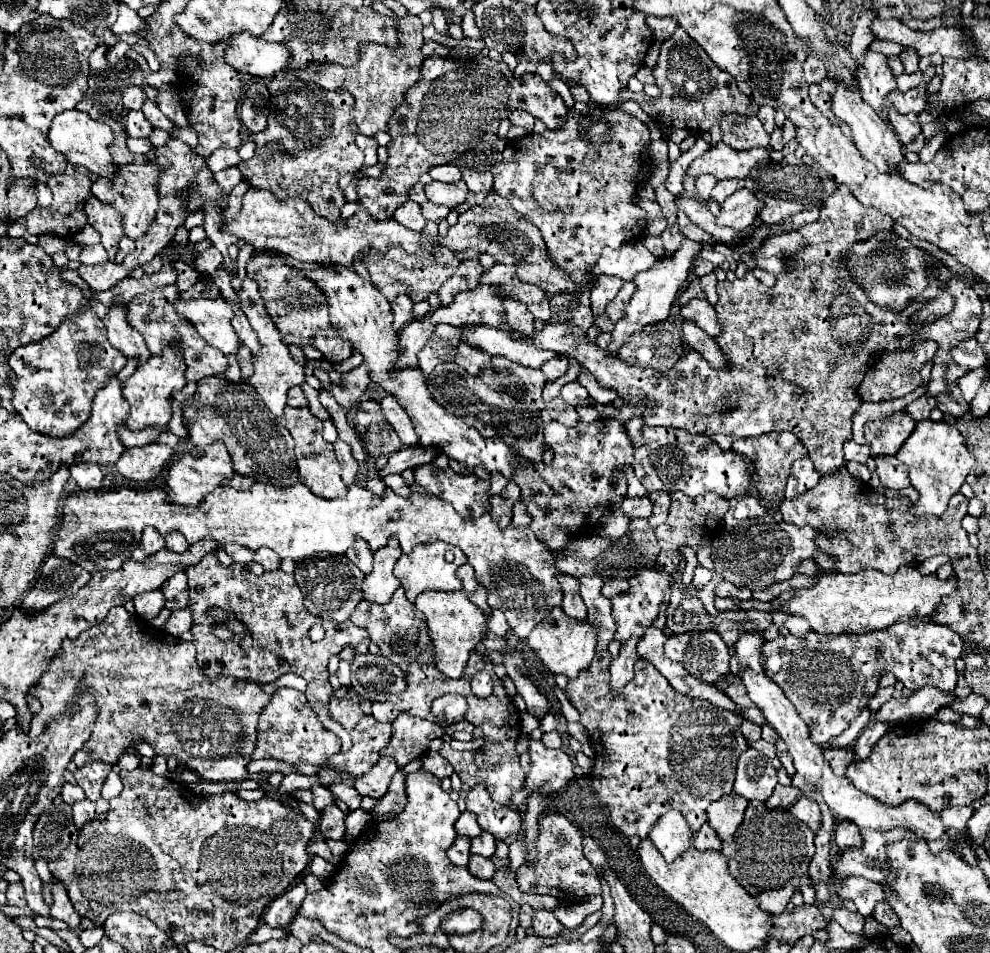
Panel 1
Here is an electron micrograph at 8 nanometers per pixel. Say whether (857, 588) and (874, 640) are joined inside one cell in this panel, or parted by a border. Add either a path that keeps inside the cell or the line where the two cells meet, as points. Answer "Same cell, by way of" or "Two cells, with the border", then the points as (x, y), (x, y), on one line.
Two cells, with the border (810, 631), (814, 631), (816, 634), (823, 635), (863, 634), (869, 631), (885, 630), (887, 627), (896, 624)

